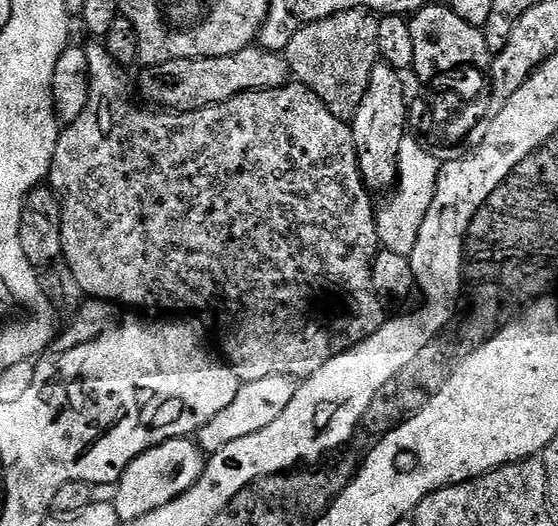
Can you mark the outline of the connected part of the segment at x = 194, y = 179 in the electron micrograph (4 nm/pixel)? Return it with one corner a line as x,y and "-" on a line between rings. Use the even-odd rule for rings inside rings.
90,42
94,43
85,44
90,70
84,113
61,128
56,153
48,169
49,186
60,201
62,259
75,285
86,297
94,301
109,301
126,309
142,309
138,307
154,307
157,303
163,303
171,307
174,313
199,311
202,315
210,315
215,329
219,331
221,354
242,383
277,375
311,375
320,369
320,365
328,365
332,357
350,351
382,328
388,315
382,312
384,304
374,292
370,280
374,258
380,250
376,203
370,200
371,192
362,182
356,145
347,120
336,117
336,113
332,113
332,109
328,109
328,105
324,105
324,101
320,101
312,89
303,87
297,81
268,88
267,91
249,91
195,111
171,113
165,109
137,107
134,104
136,95
132,90
132,79
126,76
129,75
127,68
114,62
105,42

